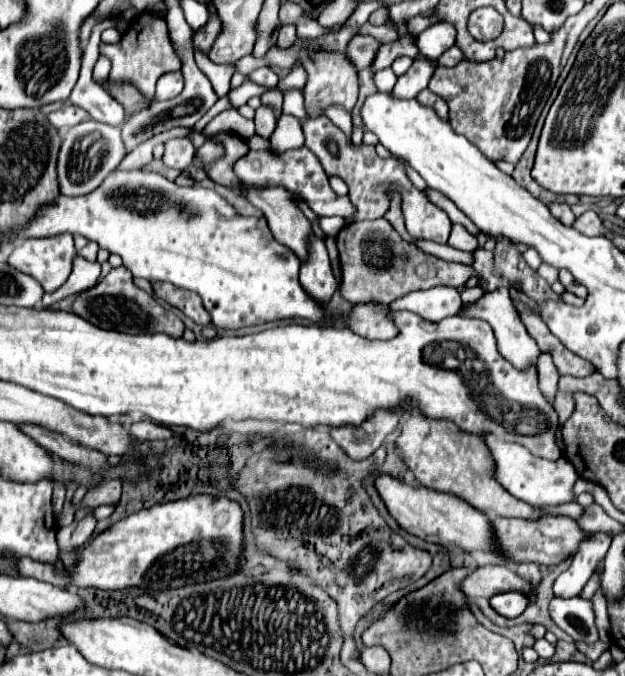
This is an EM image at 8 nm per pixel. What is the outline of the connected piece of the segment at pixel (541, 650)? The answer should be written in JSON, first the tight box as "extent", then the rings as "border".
{"extent":[533,640,555,660],"border":[[[537,640],[533,648],[535,648],[535,652],[537,652],[541,658],[545,658],[545,660],[551,660],[551,656],[555,654],[555,646],[549,644],[547,640]]]}

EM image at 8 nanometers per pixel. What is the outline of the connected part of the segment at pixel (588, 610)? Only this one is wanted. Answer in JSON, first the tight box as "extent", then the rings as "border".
{"extent":[549,598,599,644],"border":[[[553,598],[549,604],[549,614],[553,622],[563,628],[575,642],[595,644],[599,642],[599,632],[595,626],[593,602],[585,598]]]}

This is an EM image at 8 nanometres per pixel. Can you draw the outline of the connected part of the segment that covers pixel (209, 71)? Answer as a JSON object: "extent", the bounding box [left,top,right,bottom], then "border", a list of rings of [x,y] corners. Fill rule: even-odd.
{"extent":[195,52,235,98],"border":[[[195,52],[195,62],[197,62],[197,66],[207,74],[207,78],[211,80],[215,94],[217,94],[219,98],[223,98],[223,96],[229,92],[229,80],[231,80],[235,68],[233,68],[231,64],[229,64],[229,66],[217,66],[217,64],[209,62],[207,56],[201,54],[201,52]]]}

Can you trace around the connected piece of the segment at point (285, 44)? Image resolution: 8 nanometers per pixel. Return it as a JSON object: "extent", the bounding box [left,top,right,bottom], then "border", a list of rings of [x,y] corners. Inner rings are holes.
{"extent":[276,24,297,48],"border":[[[293,24],[283,25],[279,30],[276,45],[280,48],[289,48],[297,39],[296,28]]]}

